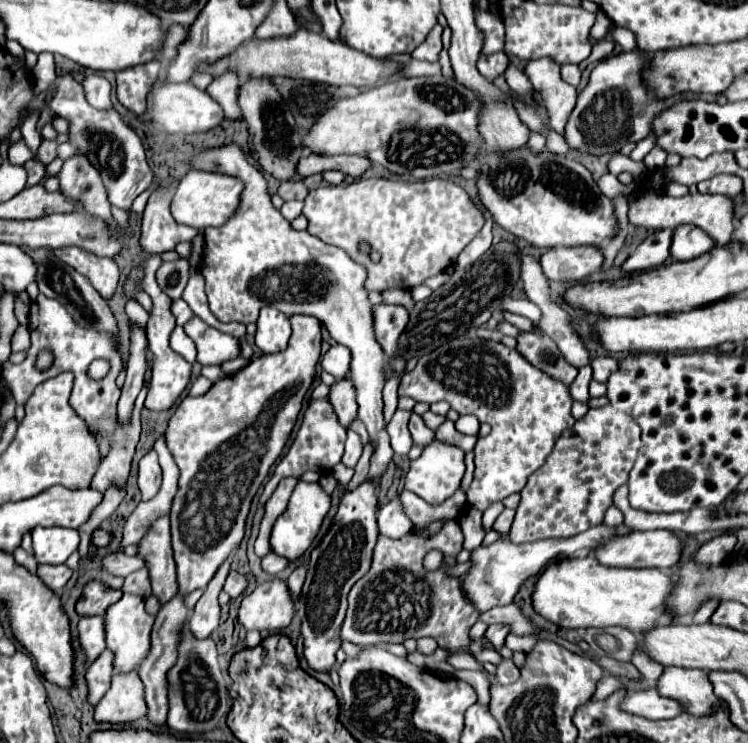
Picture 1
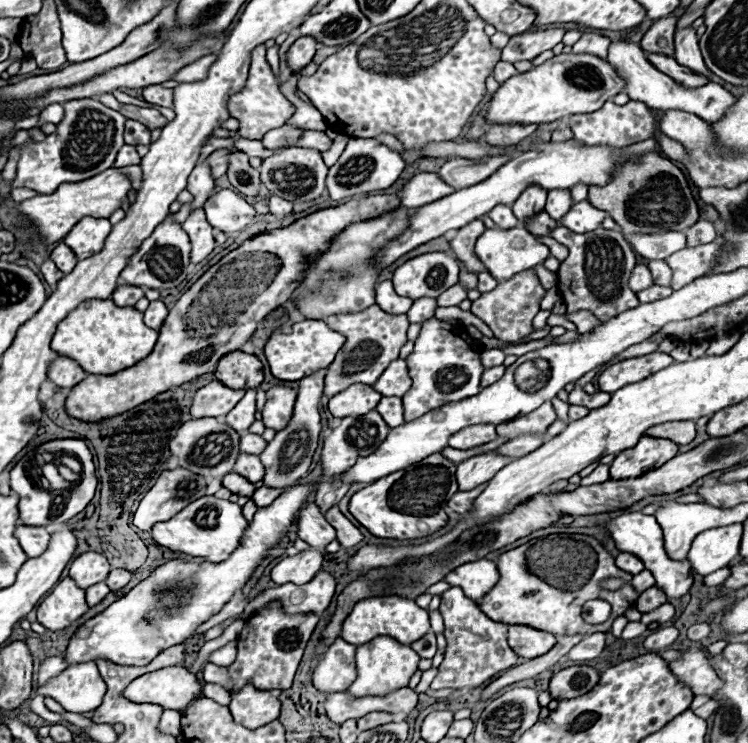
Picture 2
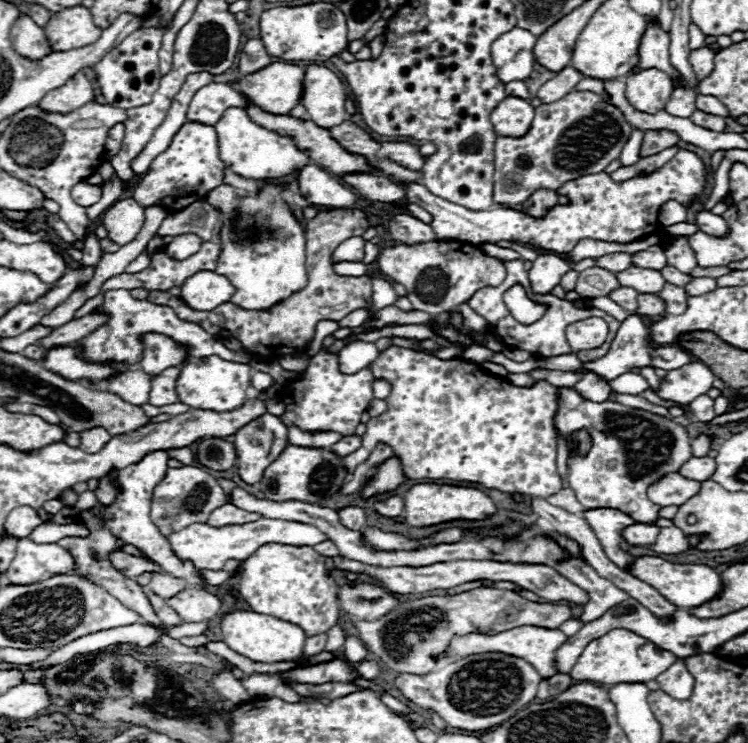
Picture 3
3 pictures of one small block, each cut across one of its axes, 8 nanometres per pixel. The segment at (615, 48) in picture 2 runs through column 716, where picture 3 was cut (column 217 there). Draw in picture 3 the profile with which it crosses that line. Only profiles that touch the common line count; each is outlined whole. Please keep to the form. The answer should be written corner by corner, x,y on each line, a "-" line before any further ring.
208,84
194,94
186,118
190,122
202,122
214,126
224,114
224,110
230,106
246,108
248,98
228,84

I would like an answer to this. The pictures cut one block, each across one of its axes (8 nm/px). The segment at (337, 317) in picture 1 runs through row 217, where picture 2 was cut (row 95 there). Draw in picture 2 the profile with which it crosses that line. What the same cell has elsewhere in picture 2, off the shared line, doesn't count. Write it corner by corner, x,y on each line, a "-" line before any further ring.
258,46
252,50
252,64
250,64
250,74
246,80
246,86
242,92
230,96
228,100
228,112
232,118
240,122
240,134
242,138
248,140
260,140
268,130
280,128
286,124
286,120
294,114
294,106
282,96
280,86
270,70
270,64
266,62
266,46

